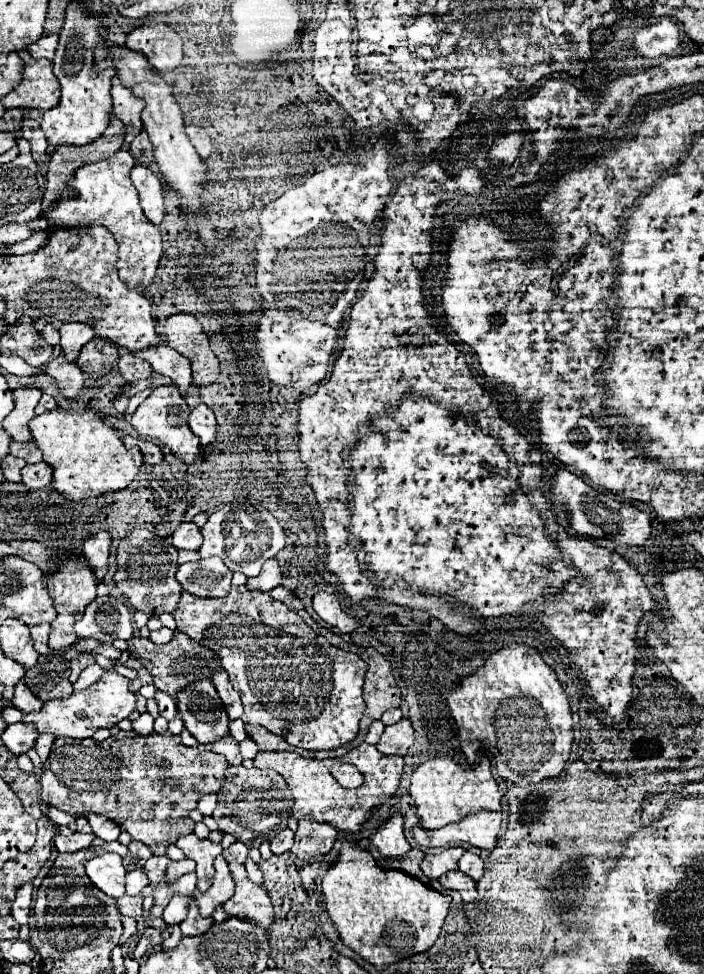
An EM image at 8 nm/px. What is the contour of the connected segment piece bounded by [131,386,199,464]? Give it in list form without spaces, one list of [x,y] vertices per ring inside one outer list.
[[[161,386],[161,388],[155,388],[151,396],[137,408],[137,412],[131,416],[131,426],[137,430],[139,436],[157,440],[161,446],[167,446],[171,454],[175,454],[179,460],[191,464],[199,456],[199,440],[187,426],[189,412],[191,410],[177,386]]]

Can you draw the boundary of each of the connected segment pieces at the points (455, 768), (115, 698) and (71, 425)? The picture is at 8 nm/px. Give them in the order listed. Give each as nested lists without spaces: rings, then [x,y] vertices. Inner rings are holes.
[[[435,756],[427,762],[419,764],[411,776],[409,794],[415,800],[419,824],[425,830],[437,830],[445,824],[459,822],[477,810],[501,810],[501,794],[497,790],[497,782],[491,774],[491,764],[487,758],[481,758],[477,768],[463,768],[449,756]]]
[[[115,670],[105,672],[93,686],[85,690],[75,690],[71,698],[45,702],[41,710],[29,712],[23,716],[23,722],[35,724],[35,728],[43,734],[49,732],[53,736],[71,736],[71,738],[91,738],[99,728],[113,728],[123,718],[127,718],[135,710],[137,696],[129,690],[129,680],[119,676]]]
[[[59,408],[45,412],[31,420],[29,430],[35,446],[43,452],[43,460],[53,468],[51,490],[71,502],[127,488],[143,464],[143,454],[139,450],[127,450],[115,428],[99,420],[97,412],[89,408],[85,412]]]

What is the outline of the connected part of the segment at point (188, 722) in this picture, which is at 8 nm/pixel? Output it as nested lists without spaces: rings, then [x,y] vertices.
[[[209,678],[185,686],[185,690],[177,694],[175,704],[185,728],[199,744],[211,744],[229,734],[227,712]]]

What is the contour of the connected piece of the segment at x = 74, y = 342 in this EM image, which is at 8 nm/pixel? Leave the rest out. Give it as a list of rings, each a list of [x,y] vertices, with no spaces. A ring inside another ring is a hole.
[[[63,324],[61,326],[61,352],[67,362],[75,362],[81,348],[95,338],[95,332],[87,324]]]

